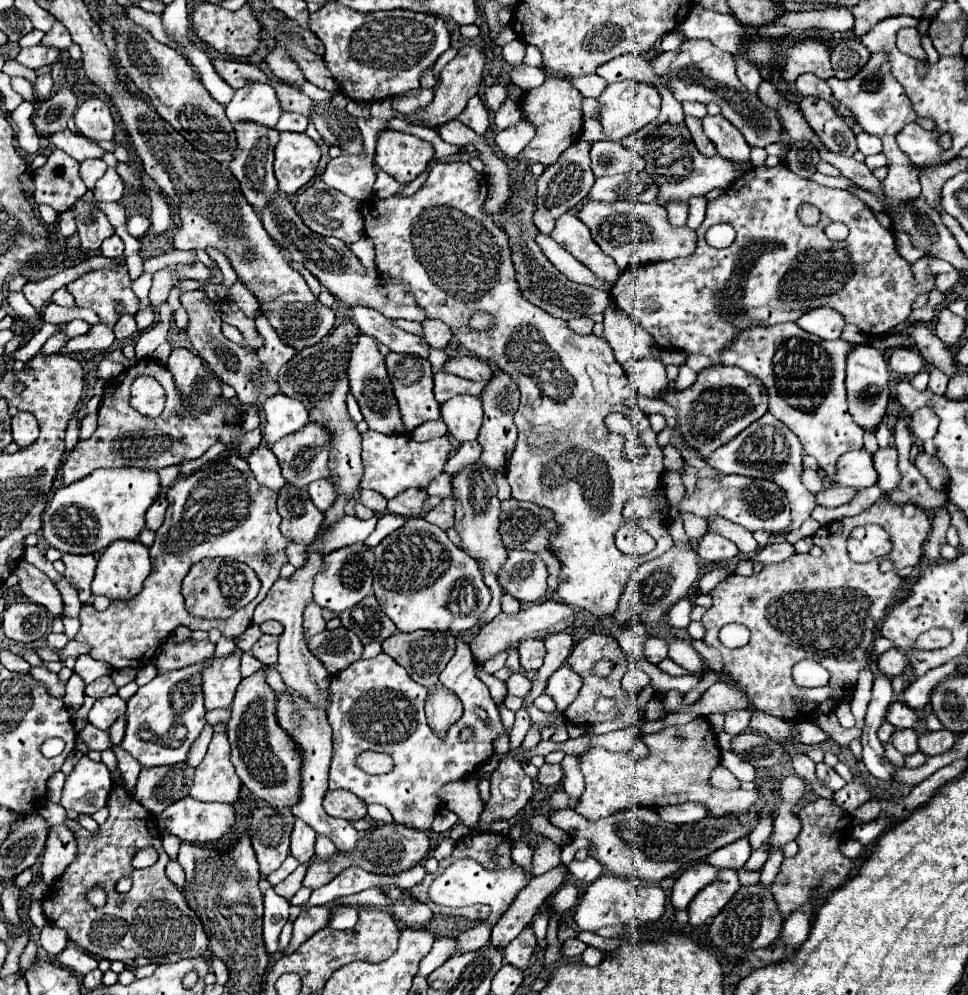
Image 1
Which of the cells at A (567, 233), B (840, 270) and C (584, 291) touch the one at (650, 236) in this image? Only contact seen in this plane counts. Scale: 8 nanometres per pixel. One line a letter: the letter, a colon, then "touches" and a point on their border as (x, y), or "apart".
A: touches (596, 242)
B: touches (648, 263)
C: apart

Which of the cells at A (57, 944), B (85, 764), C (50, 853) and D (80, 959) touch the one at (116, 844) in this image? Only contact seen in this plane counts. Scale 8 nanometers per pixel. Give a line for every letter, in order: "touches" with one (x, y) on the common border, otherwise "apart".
A: touches (63, 929)
B: touches (110, 789)
C: touches (76, 851)
D: touches (84, 950)

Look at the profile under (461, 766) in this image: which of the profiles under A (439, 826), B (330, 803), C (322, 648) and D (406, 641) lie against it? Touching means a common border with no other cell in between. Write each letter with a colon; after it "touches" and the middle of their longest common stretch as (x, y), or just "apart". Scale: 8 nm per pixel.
A: touches (434, 818)
B: touches (350, 792)
C: touches (346, 667)
D: touches (406, 670)

